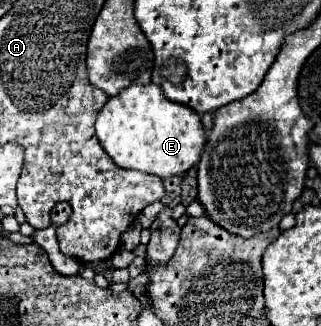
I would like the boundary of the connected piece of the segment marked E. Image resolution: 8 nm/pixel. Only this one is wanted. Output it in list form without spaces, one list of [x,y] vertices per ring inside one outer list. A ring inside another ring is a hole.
[[[132,84],[110,98],[98,112],[96,138],[116,166],[160,178],[184,176],[198,164],[206,142],[200,116],[184,104],[170,102],[156,84]]]

